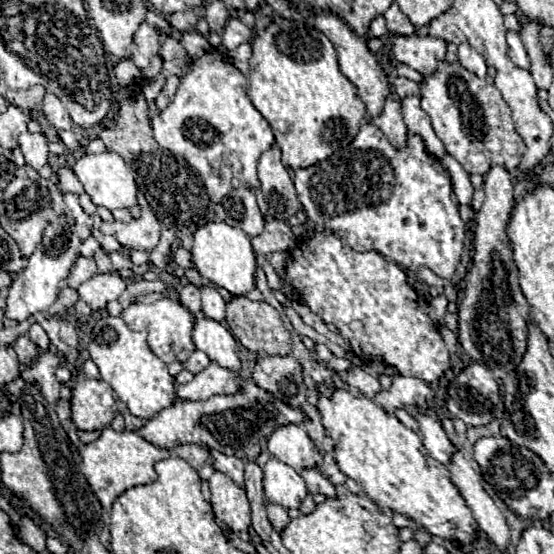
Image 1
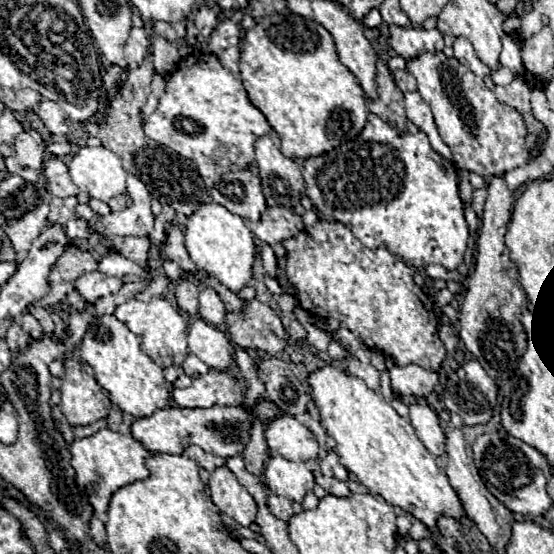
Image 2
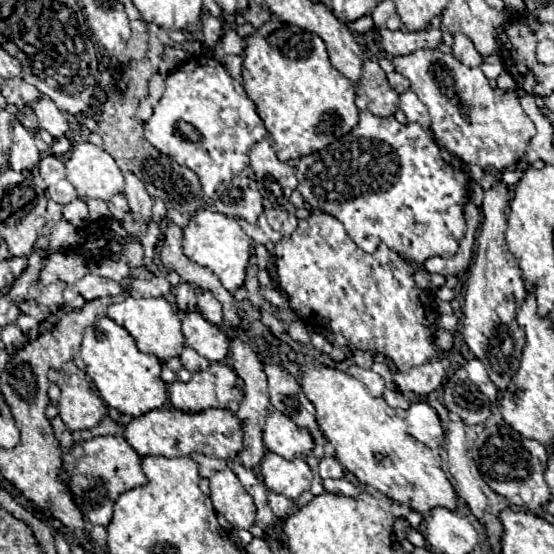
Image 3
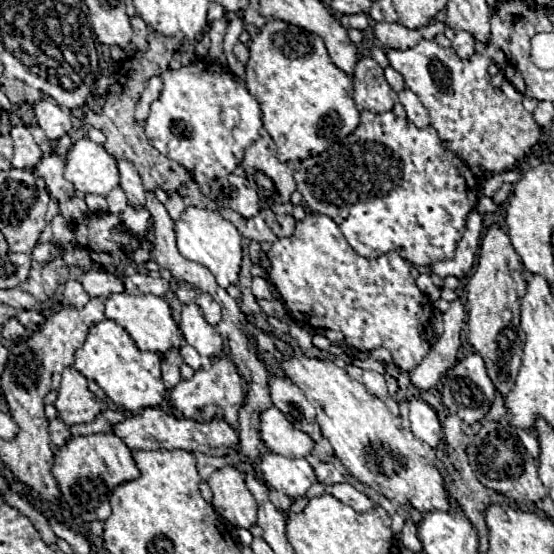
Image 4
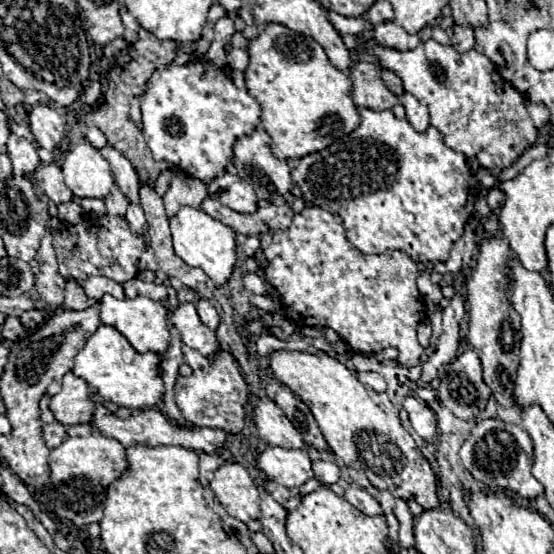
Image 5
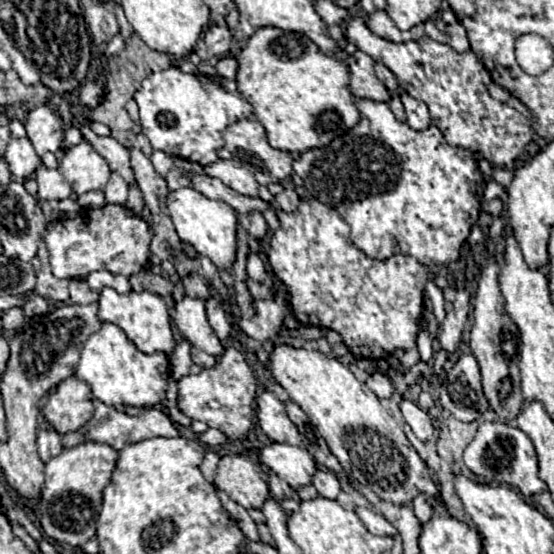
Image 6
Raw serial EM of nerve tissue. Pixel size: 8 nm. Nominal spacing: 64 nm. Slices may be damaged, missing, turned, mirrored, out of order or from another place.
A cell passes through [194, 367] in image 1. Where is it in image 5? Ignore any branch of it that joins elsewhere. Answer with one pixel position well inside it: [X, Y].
[197, 362]

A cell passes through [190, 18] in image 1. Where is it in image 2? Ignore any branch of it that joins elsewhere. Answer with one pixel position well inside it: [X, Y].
[171, 33]

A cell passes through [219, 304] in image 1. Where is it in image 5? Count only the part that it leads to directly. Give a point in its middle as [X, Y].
[207, 313]

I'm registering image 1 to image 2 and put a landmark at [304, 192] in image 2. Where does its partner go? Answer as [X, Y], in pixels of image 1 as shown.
[295, 200]

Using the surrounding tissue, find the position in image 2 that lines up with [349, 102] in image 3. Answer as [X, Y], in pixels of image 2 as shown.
[356, 100]

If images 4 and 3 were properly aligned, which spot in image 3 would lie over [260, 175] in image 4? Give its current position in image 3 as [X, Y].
[262, 173]

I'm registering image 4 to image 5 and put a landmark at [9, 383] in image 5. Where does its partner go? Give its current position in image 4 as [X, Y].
[9, 381]

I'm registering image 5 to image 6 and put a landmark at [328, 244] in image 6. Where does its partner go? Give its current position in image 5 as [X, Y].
[321, 242]

